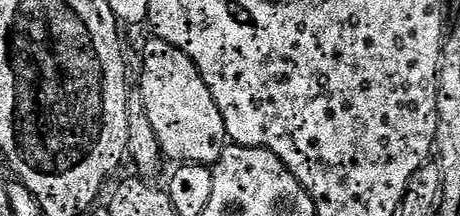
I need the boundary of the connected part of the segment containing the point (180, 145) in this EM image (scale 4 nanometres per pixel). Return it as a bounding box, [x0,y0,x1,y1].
[140,38,228,166]

